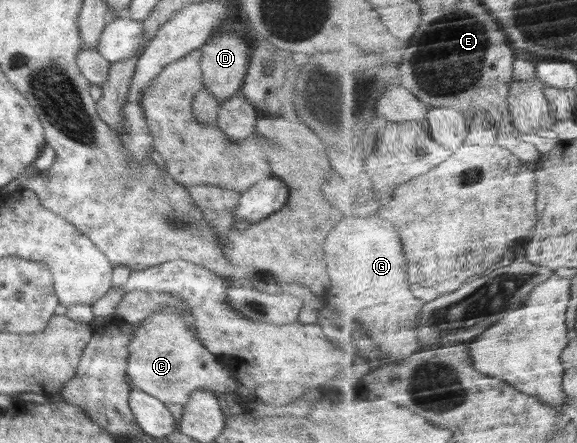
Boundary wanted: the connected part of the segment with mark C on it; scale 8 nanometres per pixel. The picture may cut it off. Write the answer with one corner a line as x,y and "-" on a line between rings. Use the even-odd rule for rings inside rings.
171,305
154,311
141,323
134,324
134,335
129,342
127,375
136,389
144,391
164,403
178,403
182,406
188,402
190,393
195,390
209,390
220,394
235,392
237,389
236,379
231,376
231,371
226,367
224,361
211,353
197,338
197,333
189,329
184,320
184,311

